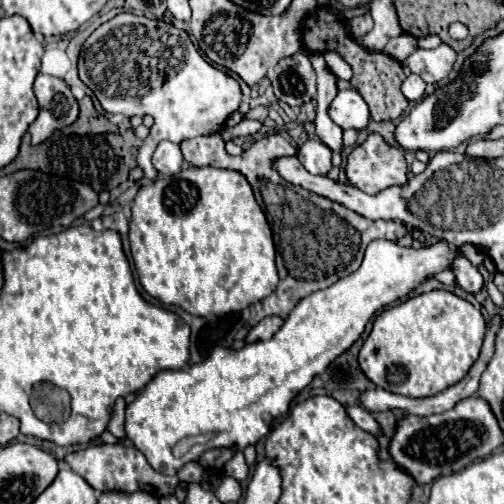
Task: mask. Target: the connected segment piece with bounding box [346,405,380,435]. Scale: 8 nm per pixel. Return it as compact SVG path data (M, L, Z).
M346 405L346 411L348 411L348 417L364 431L372 433L372 435L380 435L380 425L378 421L360 405Z

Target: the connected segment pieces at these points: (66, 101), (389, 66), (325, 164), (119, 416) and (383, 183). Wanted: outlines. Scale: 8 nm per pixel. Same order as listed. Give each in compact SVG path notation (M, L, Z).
M42 73L34 81L34 93L40 103L40 115L30 125L30 135L32 145L38 145L56 129L72 125L78 119L78 103L62 79Z
M332 5L328 7L316 7L314 11L310 11L304 21L302 21L302 45L310 55L322 55L326 51L336 51L354 71L350 85L352 89L356 89L358 93L362 93L362 97L366 99L372 119L374 121L394 121L400 119L400 115L404 113L404 109L408 107L408 101L404 99L400 85L406 79L400 61L396 61L394 57L382 53L382 51L368 51L366 47L362 47L348 29L348 23L340 17L340 11Z
M308 139L298 149L298 159L312 175L328 175L328 171L332 169L330 147L326 147L322 141L316 141L316 139Z
M118 399L116 405L114 405L114 413L112 413L110 425L108 425L108 431L118 441L124 441L126 439L126 433L124 433L124 409L126 409L126 401L124 399Z
M376 133L368 135L368 139L362 145L352 149L352 153L348 157L348 167L346 167L348 181L368 195L376 195L388 187L394 187L394 185L404 185L406 173L408 173L408 165L404 161L404 151L400 151L400 147L390 147Z

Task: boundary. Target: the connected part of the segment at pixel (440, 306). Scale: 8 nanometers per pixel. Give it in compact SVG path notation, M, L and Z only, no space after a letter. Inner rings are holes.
M430 291L382 311L364 341L358 363L380 389L406 397L432 397L466 377L482 349L486 321L468 301L450 291Z

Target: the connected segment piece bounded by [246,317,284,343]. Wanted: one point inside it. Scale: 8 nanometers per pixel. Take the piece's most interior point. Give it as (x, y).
(267, 327)

